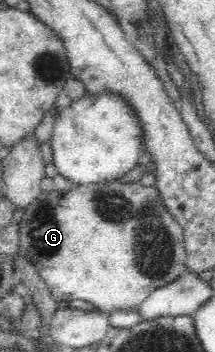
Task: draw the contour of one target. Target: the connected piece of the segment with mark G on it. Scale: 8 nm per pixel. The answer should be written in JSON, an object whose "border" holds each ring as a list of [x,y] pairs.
{"border":[[[121,177],[74,183],[66,192],[56,187],[49,192],[40,190],[24,207],[18,250],[30,258],[58,302],[86,300],[107,315],[113,310],[138,310],[151,290],[186,270],[185,231],[164,204],[157,183],[146,186],[140,180],[122,182]]]}

